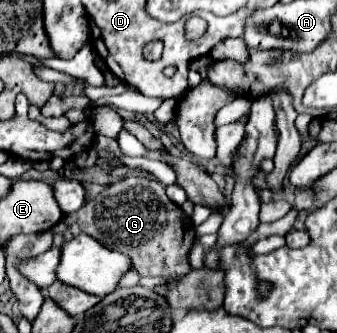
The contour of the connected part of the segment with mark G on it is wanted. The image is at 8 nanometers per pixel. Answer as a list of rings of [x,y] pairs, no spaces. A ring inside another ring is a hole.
[[[122,178],[72,214],[72,222],[78,222],[82,232],[108,250],[130,256],[140,276],[178,278],[190,270],[188,252],[196,240],[192,222],[182,208],[166,196],[166,188],[154,178]]]

